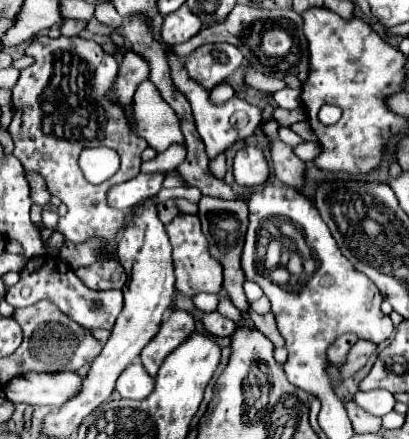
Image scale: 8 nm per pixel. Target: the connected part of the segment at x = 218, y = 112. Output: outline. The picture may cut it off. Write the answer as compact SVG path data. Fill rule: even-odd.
M167 53L167 61L171 65L171 75L173 75L173 83L175 87L185 93L185 97L189 99L191 107L193 107L193 115L195 115L195 123L197 123L197 131L205 143L205 151L207 151L207 157L209 161L213 161L227 145L235 143L235 141L243 141L251 135L249 129L257 129L261 125L261 109L257 109L255 105L249 105L247 101L243 99L237 99L233 97L231 101L227 101L225 105L213 105L209 101L209 91L203 89L201 85L197 85L193 79L189 79L187 71L185 71L185 65L183 65L183 59L177 59L175 55Z

